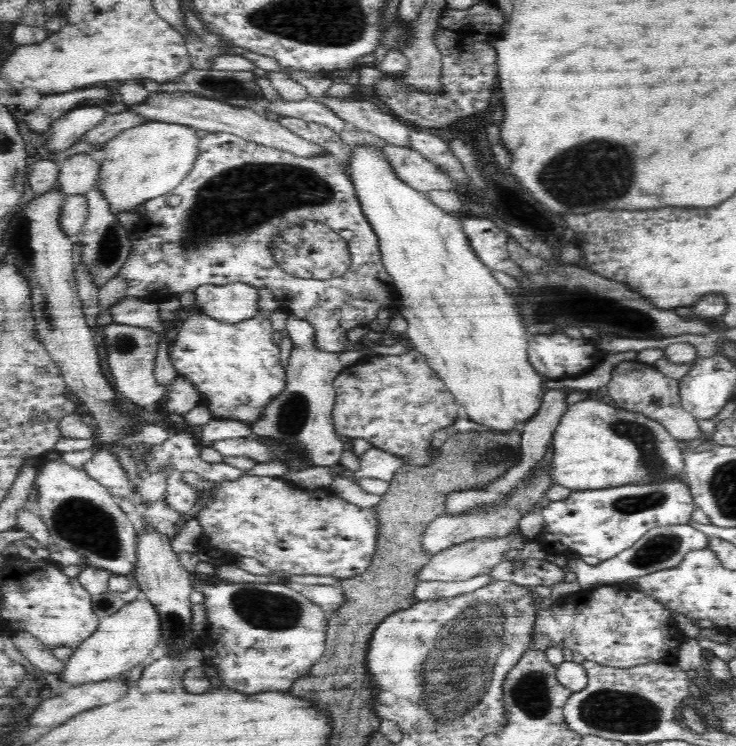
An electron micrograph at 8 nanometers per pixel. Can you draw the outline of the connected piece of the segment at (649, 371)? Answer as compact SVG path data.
M622 362L614 368L607 384L607 400L613 406L632 412L640 412L662 424L676 441L691 441L704 436L696 417L686 413L679 396L679 381L658 372L654 366L642 362Z

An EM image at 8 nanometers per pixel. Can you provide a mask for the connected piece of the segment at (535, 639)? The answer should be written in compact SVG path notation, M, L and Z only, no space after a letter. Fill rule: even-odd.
M618 581L589 591L581 590L565 595L561 602L551 604L546 609L536 604L536 622L528 650L545 652L549 647L564 647L580 653L586 660L612 668L632 668L650 662L676 665L678 650L687 639L676 625L670 609L638 588L632 588L627 582Z

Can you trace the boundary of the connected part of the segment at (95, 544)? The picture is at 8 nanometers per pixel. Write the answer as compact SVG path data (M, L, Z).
M48 461L38 472L34 487L38 489L39 516L49 530L68 540L80 555L84 566L113 574L127 575L137 565L138 536L134 525L117 504L110 491L84 469Z

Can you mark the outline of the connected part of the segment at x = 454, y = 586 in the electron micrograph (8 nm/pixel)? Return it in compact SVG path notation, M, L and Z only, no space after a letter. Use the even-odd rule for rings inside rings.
M481 574L457 581L424 581L419 582L414 592L414 602L439 598L450 598L477 591L494 581L489 574Z

